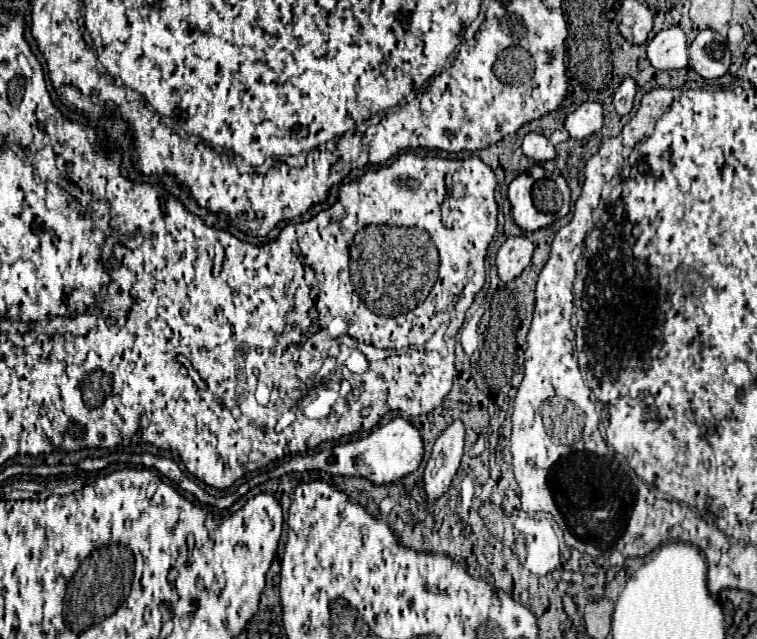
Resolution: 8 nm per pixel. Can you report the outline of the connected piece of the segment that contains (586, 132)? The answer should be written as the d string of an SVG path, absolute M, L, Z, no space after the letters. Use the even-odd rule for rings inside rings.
M583 103L573 113L567 115L563 127L573 139L585 139L603 127L601 103Z

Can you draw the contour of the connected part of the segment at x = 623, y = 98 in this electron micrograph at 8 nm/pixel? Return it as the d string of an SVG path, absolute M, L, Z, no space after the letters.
M627 77L627 79L619 85L619 89L615 91L615 97L613 97L613 105L615 105L615 111L617 111L619 115L627 115L627 113L631 111L635 93L637 93L637 85L635 85L635 81L633 81L631 77Z

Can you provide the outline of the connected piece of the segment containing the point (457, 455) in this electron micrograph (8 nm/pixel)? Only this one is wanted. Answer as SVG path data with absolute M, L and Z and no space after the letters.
M461 421L451 423L435 441L423 475L423 487L429 503L435 503L449 489L463 457L463 443L465 427Z

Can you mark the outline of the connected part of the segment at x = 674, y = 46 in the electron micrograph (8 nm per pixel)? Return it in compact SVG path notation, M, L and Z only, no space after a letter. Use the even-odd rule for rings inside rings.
M681 27L659 31L647 45L647 59L655 69L687 67L687 39Z

